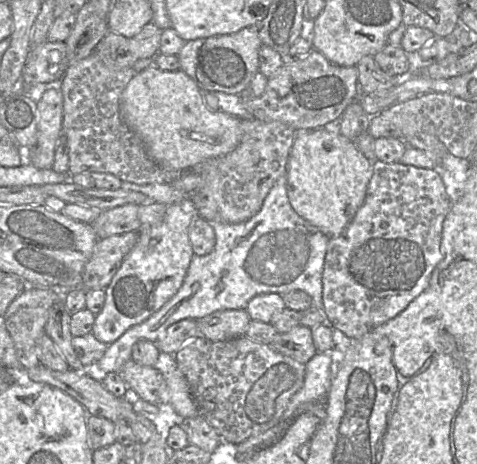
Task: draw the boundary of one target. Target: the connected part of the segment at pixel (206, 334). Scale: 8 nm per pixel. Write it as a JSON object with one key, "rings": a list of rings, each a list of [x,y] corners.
{"rings":[[[245,309],[215,311],[197,319],[199,337],[212,341],[224,341],[238,336],[245,336],[251,318]]]}

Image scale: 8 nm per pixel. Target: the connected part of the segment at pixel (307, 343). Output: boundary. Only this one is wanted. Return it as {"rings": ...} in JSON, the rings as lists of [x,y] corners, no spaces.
{"rings":[[[298,325],[287,333],[277,334],[269,346],[303,364],[317,353],[311,329],[302,325]]]}

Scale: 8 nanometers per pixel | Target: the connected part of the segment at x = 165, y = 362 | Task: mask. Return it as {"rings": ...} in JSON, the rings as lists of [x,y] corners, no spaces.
{"rings":[[[161,354],[154,368],[162,373],[164,379],[159,389],[161,404],[169,404],[182,418],[199,415],[189,385],[177,367],[173,355]]]}

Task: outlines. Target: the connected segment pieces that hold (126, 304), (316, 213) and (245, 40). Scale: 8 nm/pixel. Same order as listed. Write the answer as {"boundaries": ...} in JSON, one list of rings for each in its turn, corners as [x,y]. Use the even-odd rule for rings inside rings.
{"boundaries":[[[[190,198],[167,204],[166,214],[160,223],[142,224],[137,231],[136,244],[123,260],[119,270],[105,288],[105,301],[102,310],[96,315],[91,334],[99,341],[110,345],[127,329],[140,324],[158,311],[181,287],[194,255],[188,229],[192,219],[199,216]]],[[[298,130],[287,163],[287,194],[295,212],[329,238],[342,234],[364,203],[373,162],[339,131]]],[[[250,27],[225,35],[187,41],[177,57],[183,70],[204,91],[241,94],[253,76],[259,72],[259,50],[263,46],[257,33]]]]}

